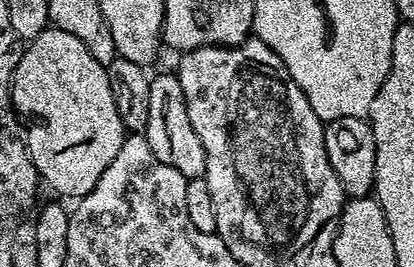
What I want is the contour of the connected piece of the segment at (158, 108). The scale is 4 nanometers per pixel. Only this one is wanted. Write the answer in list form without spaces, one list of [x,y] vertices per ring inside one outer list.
[[[172,71],[154,75],[149,81],[149,113],[143,135],[151,146],[151,154],[155,154],[159,162],[167,162],[167,166],[179,170],[179,174],[183,174],[188,181],[204,177],[203,142],[199,142],[199,134],[192,129],[191,118],[187,118],[183,86],[179,86],[179,78]]]

